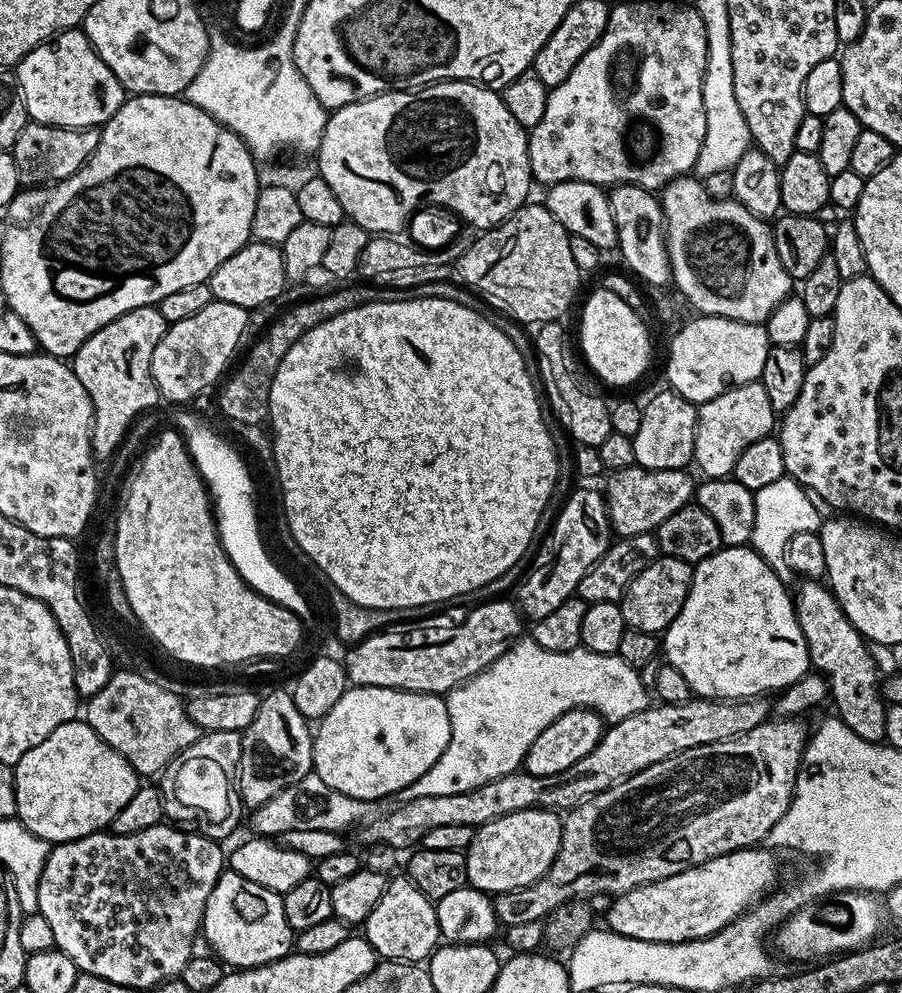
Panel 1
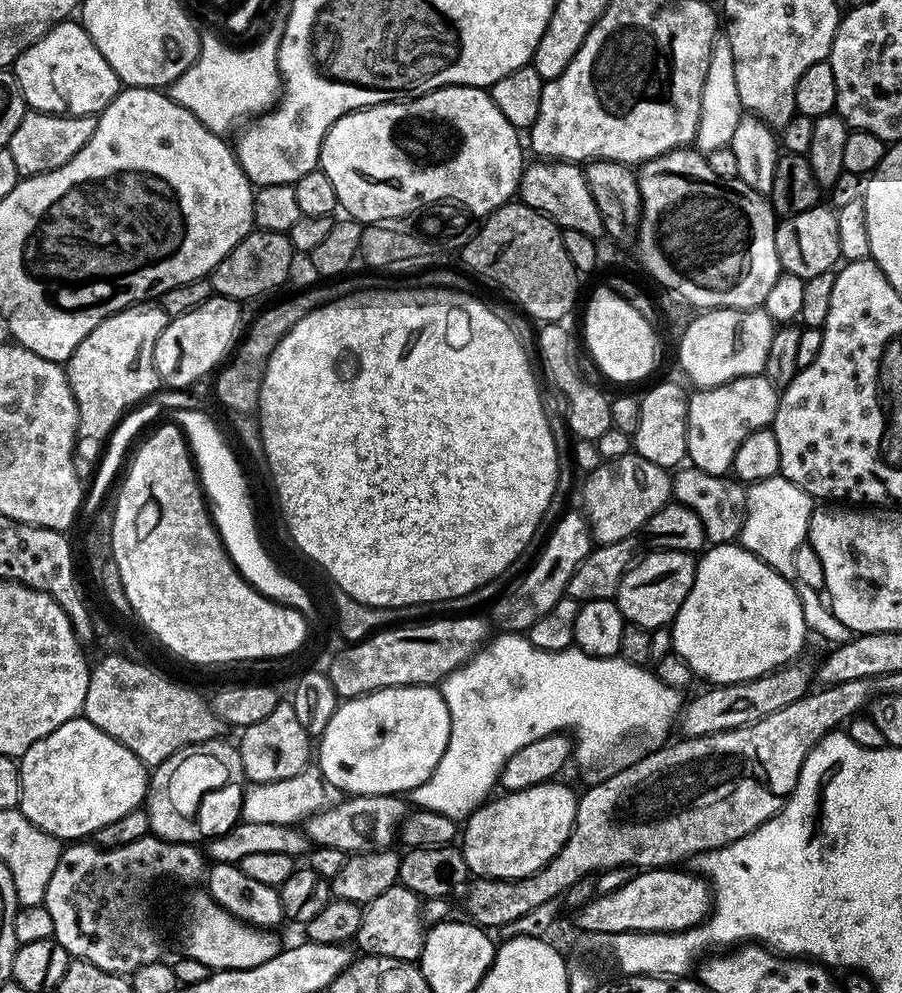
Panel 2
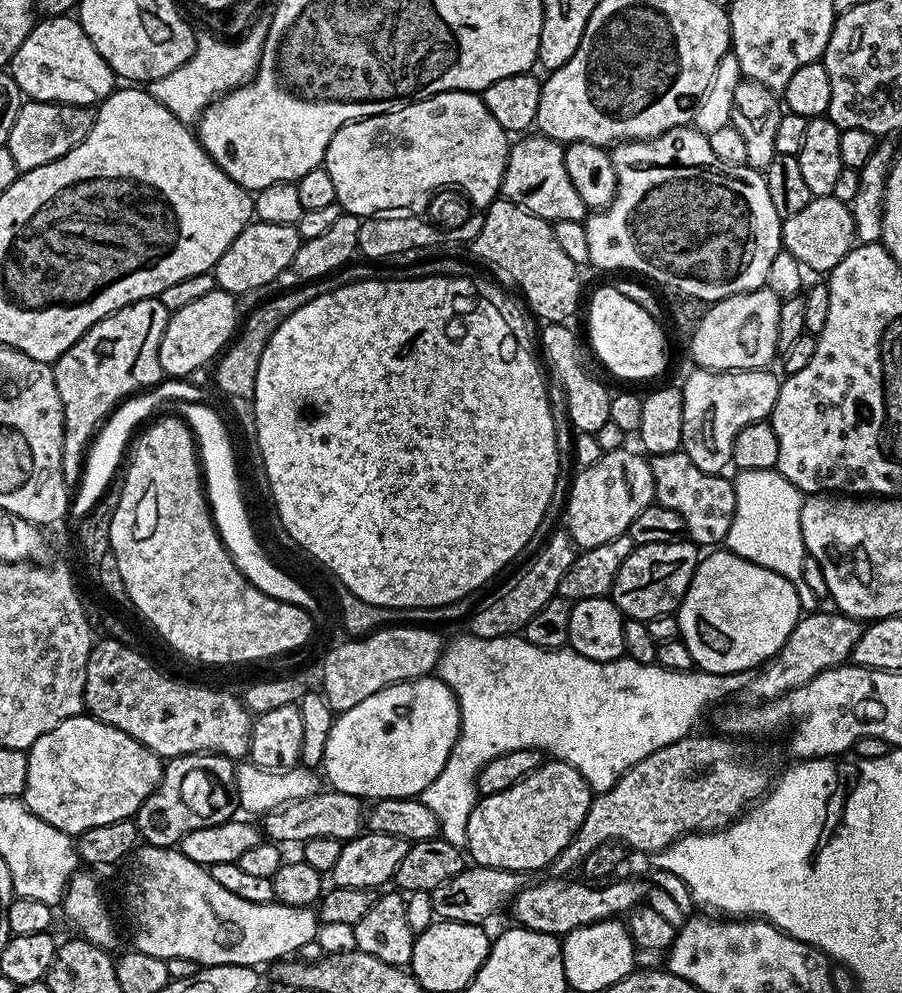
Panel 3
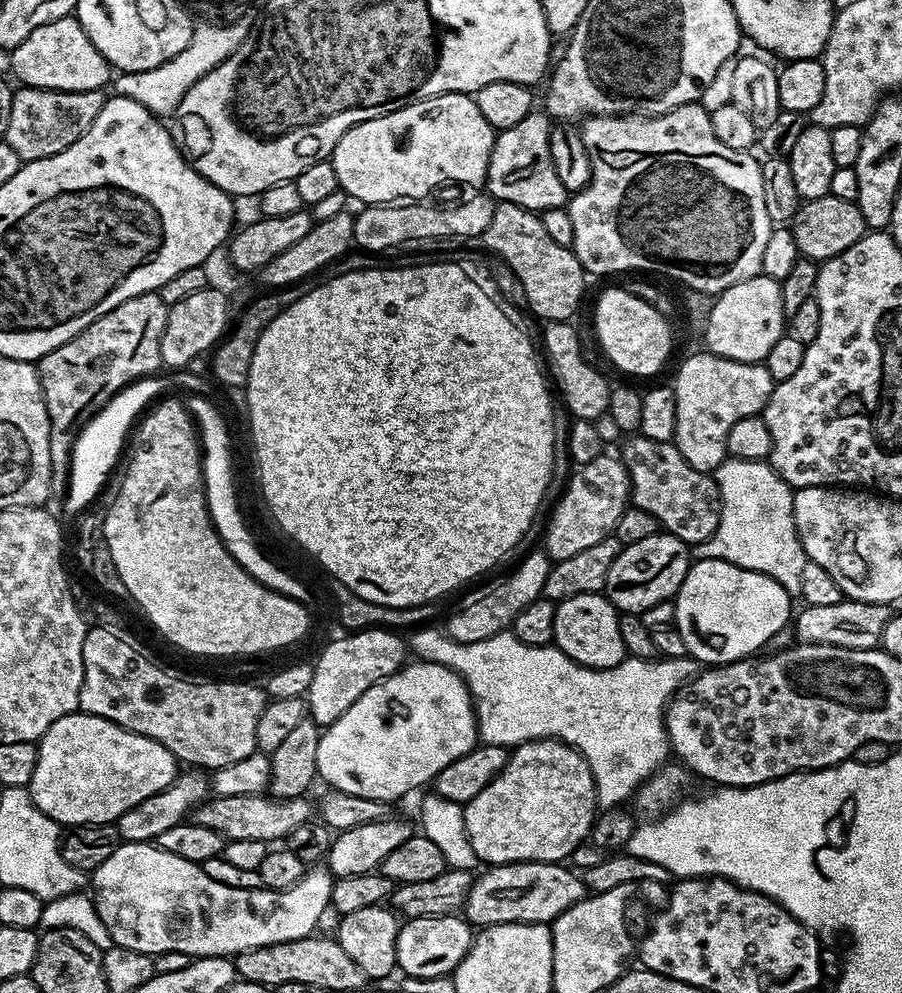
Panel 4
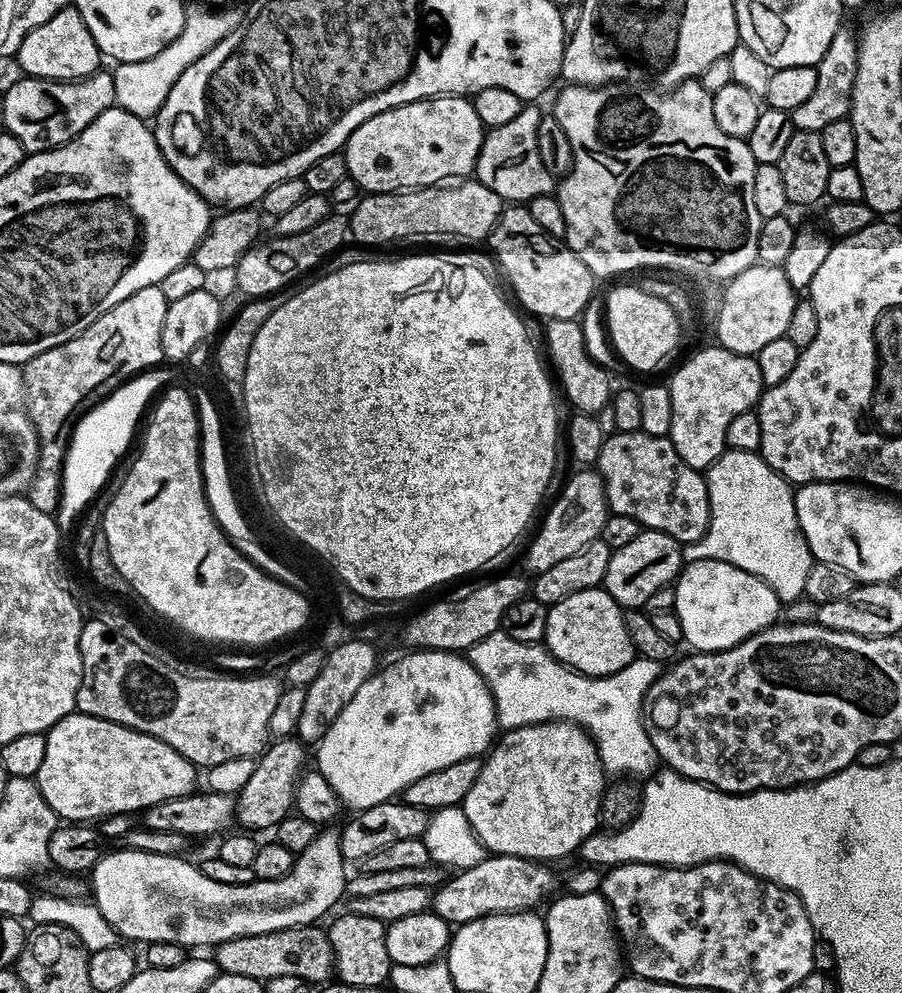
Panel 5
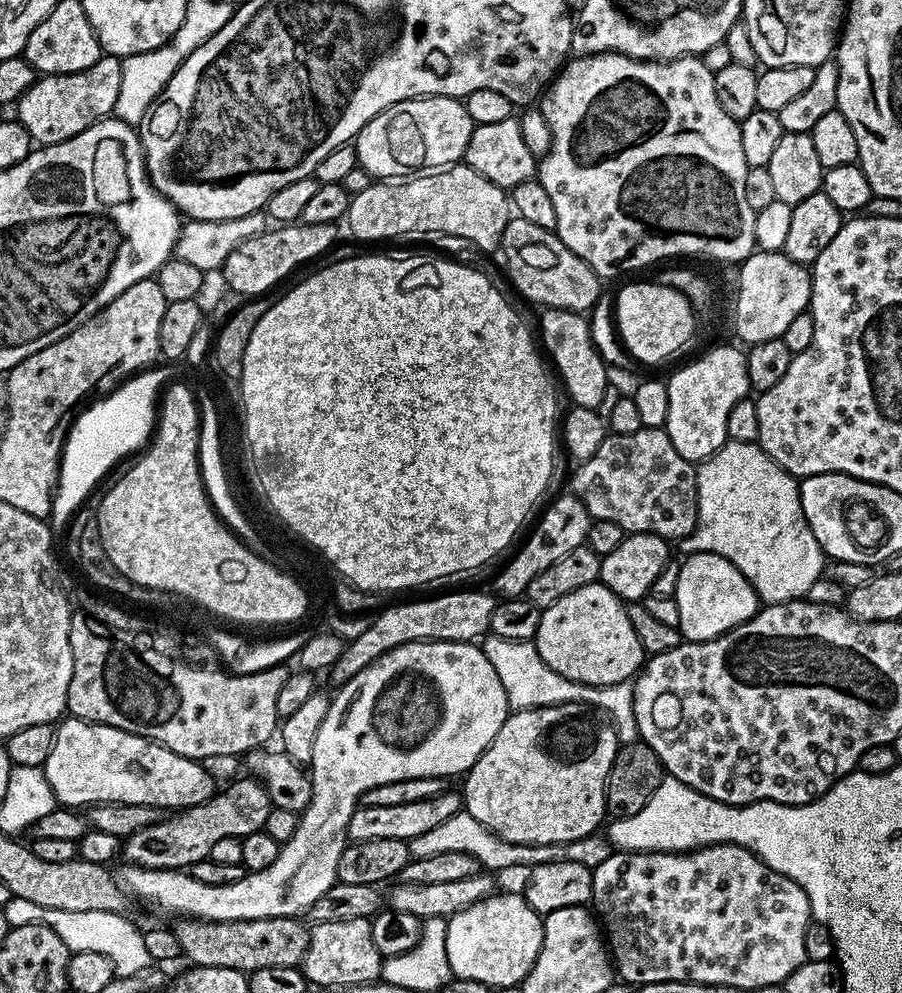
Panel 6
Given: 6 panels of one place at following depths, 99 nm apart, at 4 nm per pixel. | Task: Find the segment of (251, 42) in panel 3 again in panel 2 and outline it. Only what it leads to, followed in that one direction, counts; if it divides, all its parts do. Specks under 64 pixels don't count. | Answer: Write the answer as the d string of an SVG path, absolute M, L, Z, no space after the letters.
M284 8L274 17L262 42L252 48L230 48L219 35L201 35L198 58L173 84L168 85L167 95L178 106L190 110L190 114L194 114L202 126L217 134L228 134L236 123L239 125L257 114L269 111L279 101L282 91L278 46L287 17L288 10Z

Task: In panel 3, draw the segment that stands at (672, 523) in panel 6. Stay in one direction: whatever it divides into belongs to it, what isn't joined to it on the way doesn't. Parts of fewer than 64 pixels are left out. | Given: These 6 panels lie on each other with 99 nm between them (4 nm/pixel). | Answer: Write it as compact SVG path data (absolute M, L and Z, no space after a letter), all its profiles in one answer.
M671 452L651 457L655 503L674 510L684 523L687 539L697 546L720 546L728 539L730 522L734 522L734 486L724 474L698 470L685 452Z

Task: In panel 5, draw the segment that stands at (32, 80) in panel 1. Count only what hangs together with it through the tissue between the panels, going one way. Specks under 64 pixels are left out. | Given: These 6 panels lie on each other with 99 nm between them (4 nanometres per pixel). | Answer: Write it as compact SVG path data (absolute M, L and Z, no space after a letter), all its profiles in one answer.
M69 6L30 30L14 60L20 63L24 76L37 76L39 80L82 80L101 67L102 53L86 22L82 22L82 14L75 6Z

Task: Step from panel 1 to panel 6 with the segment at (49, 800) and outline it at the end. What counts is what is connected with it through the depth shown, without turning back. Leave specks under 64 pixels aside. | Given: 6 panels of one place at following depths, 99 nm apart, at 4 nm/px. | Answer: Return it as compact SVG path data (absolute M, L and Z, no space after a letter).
M75 718L59 721L54 750L50 750L50 758L46 758L43 771L57 801L63 807L73 810L84 810L84 807L87 809L98 804L145 804L161 810L183 810L206 802L218 791L218 781L203 769L201 761L174 754L174 750L155 744L145 736Z

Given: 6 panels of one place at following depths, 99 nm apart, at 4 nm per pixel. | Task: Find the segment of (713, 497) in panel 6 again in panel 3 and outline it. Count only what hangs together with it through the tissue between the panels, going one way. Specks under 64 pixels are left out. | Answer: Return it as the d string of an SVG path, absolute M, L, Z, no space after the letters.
M746 470L735 473L734 522L730 522L727 551L746 558L766 570L782 574L794 586L805 613L817 611L818 600L803 581L804 539L802 538L802 506L805 497L779 470Z

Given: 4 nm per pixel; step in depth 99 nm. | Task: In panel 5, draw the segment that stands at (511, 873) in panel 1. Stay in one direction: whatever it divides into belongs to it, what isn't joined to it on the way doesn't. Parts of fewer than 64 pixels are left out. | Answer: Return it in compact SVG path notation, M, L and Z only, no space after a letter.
M547 720L505 731L503 735L483 757L478 782L470 786L470 794L466 794L462 805L476 836L489 853L497 856L553 862L575 853L580 844L597 831L600 799L606 787L606 771L595 741L579 724L567 720Z

